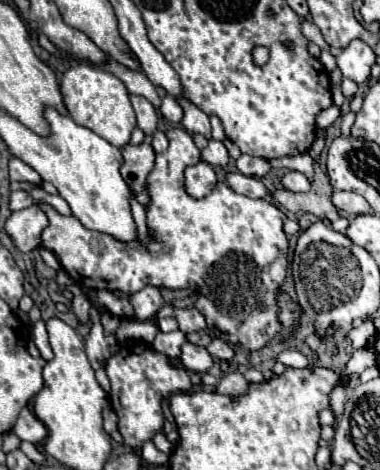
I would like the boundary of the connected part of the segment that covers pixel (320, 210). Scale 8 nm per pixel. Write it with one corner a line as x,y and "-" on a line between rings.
316,164
316,176
310,192
296,194
282,188
282,190
276,190
272,196
278,204
282,204
290,212
308,212
318,218
326,218
330,222
340,216
338,208
332,204
332,184
328,176
318,168
318,164

